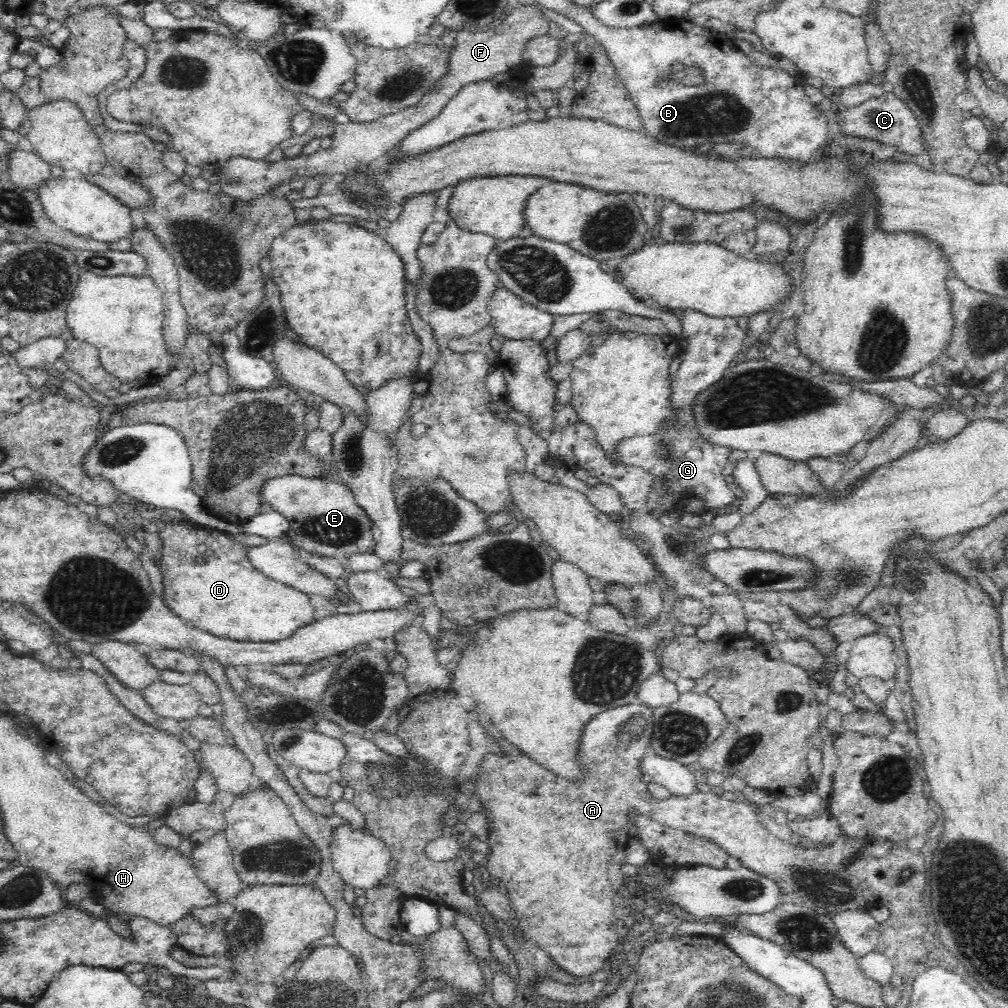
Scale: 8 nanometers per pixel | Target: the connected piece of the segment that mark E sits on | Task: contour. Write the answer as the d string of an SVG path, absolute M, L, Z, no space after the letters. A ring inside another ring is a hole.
M292 474L267 481L262 494L263 500L273 510L290 520L286 537L294 548L338 559L374 552L376 541L371 532L373 522L367 512L358 506L353 490L343 483Z

